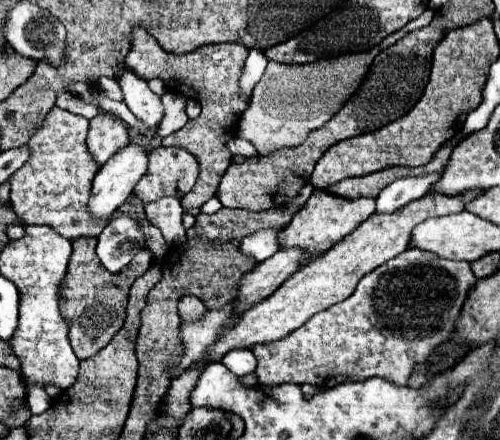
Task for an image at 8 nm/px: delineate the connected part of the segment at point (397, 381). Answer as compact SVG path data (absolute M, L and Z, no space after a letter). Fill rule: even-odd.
M406 249L388 263L380 265L368 273L356 287L356 291L342 303L332 305L316 313L302 327L288 333L286 337L252 347L252 353L258 359L256 377L262 387L276 387L282 383L294 385L314 385L318 389L330 389L340 383L366 381L372 377L386 379L394 385L408 385L408 379L418 363L424 363L430 353L436 351L440 343L452 333L454 321L464 305L464 299L470 287L476 283L476 277L468 261L450 261L438 259L420 249Z

